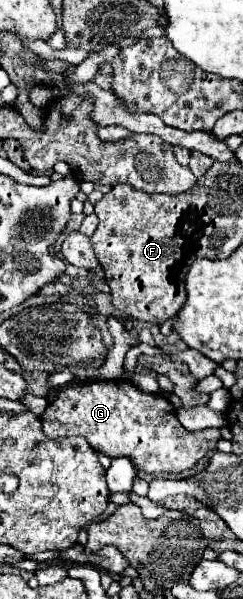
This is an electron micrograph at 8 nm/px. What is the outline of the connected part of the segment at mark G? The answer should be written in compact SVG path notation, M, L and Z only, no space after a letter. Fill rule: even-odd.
M92 380L92 382L72 382L64 388L60 388L54 394L54 400L48 404L44 414L40 416L42 430L48 438L62 438L62 436L84 436L88 444L104 452L108 456L128 456L136 462L138 470L144 470L148 474L158 472L182 472L194 462L198 462L208 450L216 448L216 440L220 440L220 430L208 428L204 432L188 432L180 420L176 418L174 406L162 396L162 394L144 394L140 392L132 382L128 380Z

